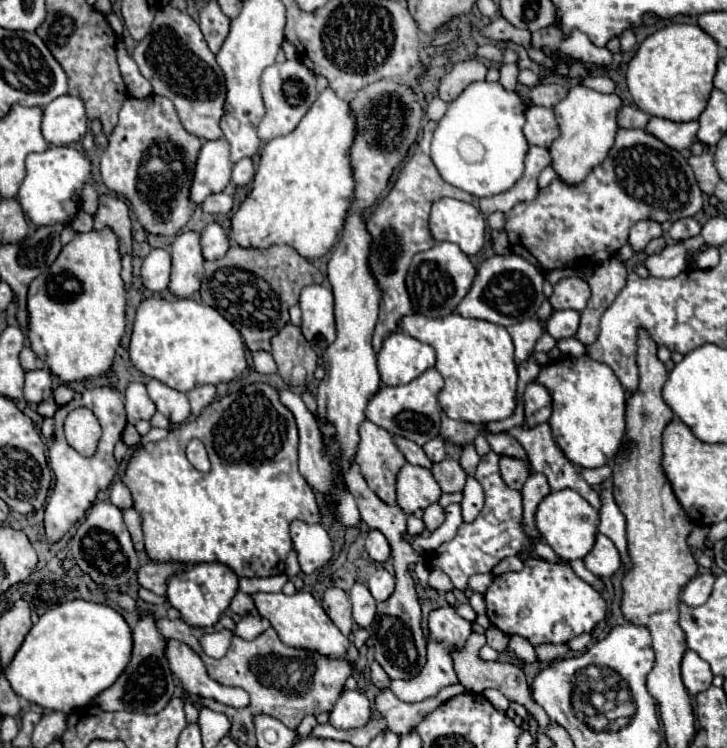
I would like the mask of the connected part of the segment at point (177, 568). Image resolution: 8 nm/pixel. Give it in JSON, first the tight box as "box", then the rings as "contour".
{"box":[137,562,187,596],"contour":[[[147,562],[139,566],[137,580],[143,588],[155,592],[159,596],[165,596],[167,591],[167,576],[183,572],[187,564],[181,562]]]}

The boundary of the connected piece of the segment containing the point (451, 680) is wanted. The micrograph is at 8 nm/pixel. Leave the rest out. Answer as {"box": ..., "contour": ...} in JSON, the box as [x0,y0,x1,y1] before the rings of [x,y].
{"box":[391,606,471,702],"contour":[[[439,606],[435,610],[429,612],[429,638],[427,638],[427,664],[421,668],[421,674],[417,674],[417,678],[409,678],[409,680],[393,680],[391,682],[391,690],[403,700],[403,702],[419,702],[425,700],[429,696],[435,696],[443,686],[455,684],[457,676],[453,670],[453,660],[449,656],[449,652],[453,648],[459,648],[465,644],[465,640],[471,634],[471,622],[467,622],[465,618],[461,618],[453,606]]]}

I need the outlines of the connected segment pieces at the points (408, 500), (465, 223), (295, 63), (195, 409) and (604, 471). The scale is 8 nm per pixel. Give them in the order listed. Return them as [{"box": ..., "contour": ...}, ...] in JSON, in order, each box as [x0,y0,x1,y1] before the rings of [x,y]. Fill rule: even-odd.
[{"box":[397,464,441,514],"contour":[[[405,464],[397,476],[397,506],[405,514],[419,514],[429,504],[435,504],[441,488],[427,468]]]},{"box":[429,198,485,256],"contour":[[[441,198],[433,204],[429,230],[437,242],[453,242],[467,256],[477,254],[485,242],[481,212],[473,204],[453,198]]]},{"box":[257,60,317,142],"contour":[[[285,60],[283,64],[273,64],[265,68],[261,76],[261,90],[263,90],[265,110],[267,110],[257,130],[261,142],[269,142],[273,138],[293,132],[301,122],[301,118],[311,108],[311,104],[317,100],[315,74],[309,68],[305,68],[299,60]]]},{"box":[187,386,215,414],"contour":[[[197,386],[187,392],[187,398],[191,402],[191,414],[201,414],[201,410],[213,402],[215,398],[215,386]]]},{"box":[581,466,613,486],"contour":[[[601,466],[601,468],[593,468],[593,470],[581,470],[581,476],[591,484],[591,486],[601,486],[611,478],[613,470],[609,466]]]}]

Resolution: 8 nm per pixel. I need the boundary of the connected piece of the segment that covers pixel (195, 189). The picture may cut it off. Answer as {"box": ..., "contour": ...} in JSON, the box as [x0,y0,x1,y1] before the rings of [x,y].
{"box":[189,138,233,206],"contour":[[[225,138],[203,142],[189,188],[189,200],[199,206],[209,194],[221,192],[231,180],[231,170],[233,162],[229,160],[229,144]]]}

